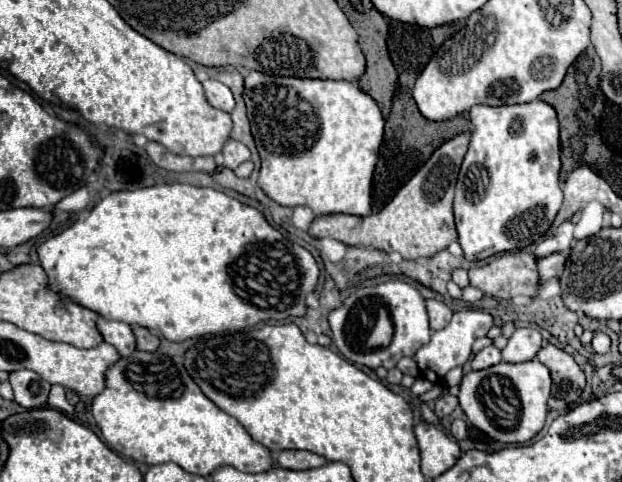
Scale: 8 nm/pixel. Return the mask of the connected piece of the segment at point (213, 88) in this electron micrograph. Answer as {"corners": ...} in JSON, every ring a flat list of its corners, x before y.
{"corners":[[205,80,203,82,203,88,205,88,205,98,211,106,223,110,223,112,231,112,233,106,235,106,235,100,233,100,233,94,231,90,217,82,217,80]]}

